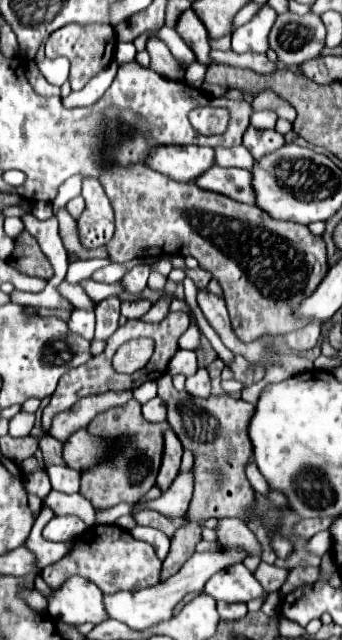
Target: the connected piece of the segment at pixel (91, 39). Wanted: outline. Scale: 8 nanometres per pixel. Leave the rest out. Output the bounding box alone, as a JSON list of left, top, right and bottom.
[45,23,115,91]

